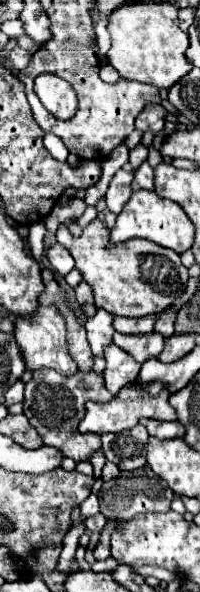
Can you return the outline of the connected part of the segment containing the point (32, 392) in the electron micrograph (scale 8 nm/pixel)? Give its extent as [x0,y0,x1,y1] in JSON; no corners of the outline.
[23,369,113,463]

